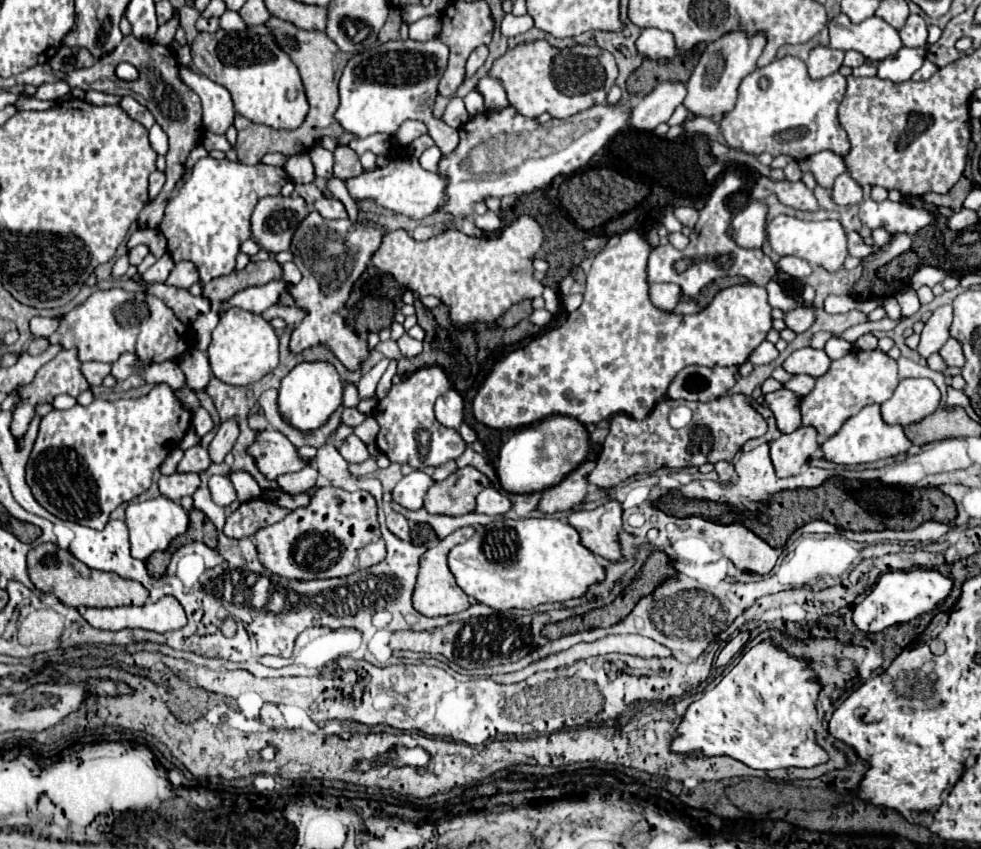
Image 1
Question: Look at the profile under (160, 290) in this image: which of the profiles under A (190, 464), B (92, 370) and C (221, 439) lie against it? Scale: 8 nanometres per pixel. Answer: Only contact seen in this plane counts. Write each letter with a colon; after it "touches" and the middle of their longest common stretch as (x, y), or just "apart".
A: apart
B: apart
C: apart

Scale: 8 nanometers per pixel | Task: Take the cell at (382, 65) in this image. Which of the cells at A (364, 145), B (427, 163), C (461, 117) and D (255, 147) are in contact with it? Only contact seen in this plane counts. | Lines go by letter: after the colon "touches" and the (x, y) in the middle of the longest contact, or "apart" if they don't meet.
A: touches (375, 133)
B: touches (439, 148)
C: touches (448, 125)
D: touches (339, 104)

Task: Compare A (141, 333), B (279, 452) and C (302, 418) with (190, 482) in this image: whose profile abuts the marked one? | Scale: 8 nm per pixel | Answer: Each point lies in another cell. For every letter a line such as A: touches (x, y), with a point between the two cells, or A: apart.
A: apart
B: apart
C: apart

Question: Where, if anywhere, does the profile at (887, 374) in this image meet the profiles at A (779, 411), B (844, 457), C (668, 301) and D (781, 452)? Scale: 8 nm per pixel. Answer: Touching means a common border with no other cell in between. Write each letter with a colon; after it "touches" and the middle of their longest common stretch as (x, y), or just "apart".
A: touches (800, 411)
B: touches (850, 417)
C: apart
D: touches (812, 427)

